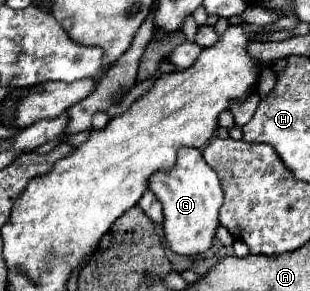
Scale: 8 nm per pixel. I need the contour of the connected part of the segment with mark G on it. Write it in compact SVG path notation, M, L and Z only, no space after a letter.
M180 147L178 161L168 173L154 173L150 191L158 195L164 211L164 237L168 247L178 255L200 255L214 245L218 221L218 209L224 203L224 193L216 171L204 161L202 153L194 147Z

